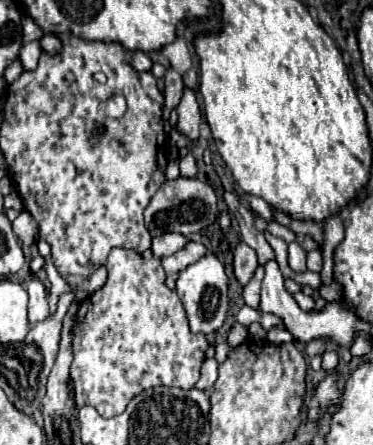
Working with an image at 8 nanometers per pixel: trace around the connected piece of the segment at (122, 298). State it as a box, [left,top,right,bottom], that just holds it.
[72,249,208,417]

